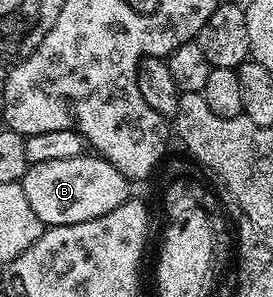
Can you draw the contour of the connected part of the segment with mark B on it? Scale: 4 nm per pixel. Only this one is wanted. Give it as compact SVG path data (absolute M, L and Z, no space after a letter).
M98 155L49 159L49 163L31 165L21 184L25 199L29 199L29 207L37 211L37 219L41 219L47 227L97 219L97 215L105 215L129 199L129 179L121 175L113 163Z

